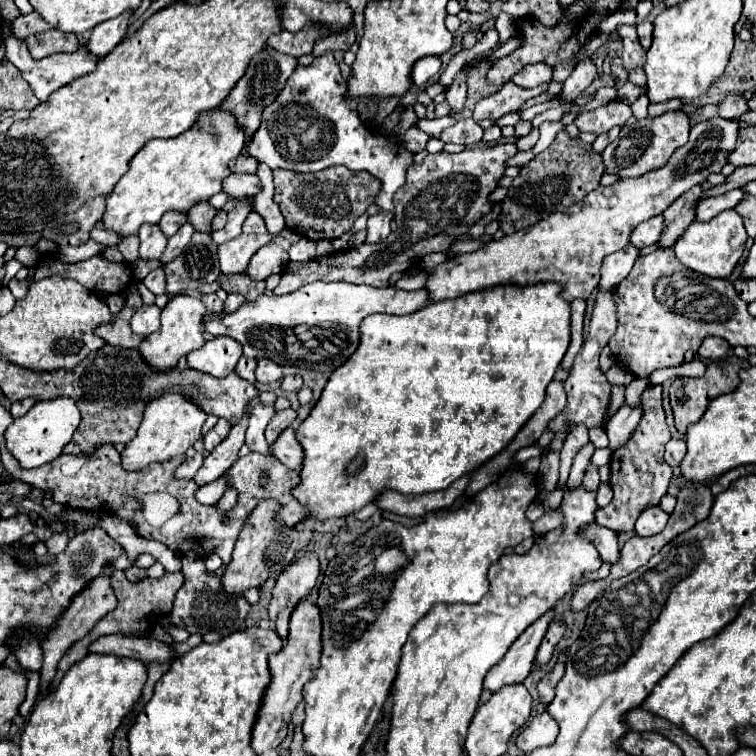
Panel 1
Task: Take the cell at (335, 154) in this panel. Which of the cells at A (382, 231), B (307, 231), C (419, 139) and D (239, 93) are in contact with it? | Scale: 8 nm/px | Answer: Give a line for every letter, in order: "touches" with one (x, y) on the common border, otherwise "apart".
A: touches (387, 212)
B: touches (333, 166)
C: touches (407, 149)
D: touches (267, 106)

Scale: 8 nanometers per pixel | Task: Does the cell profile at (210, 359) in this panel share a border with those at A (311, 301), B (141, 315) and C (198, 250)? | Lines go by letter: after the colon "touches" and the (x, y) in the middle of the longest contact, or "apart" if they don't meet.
A: touches (234, 340)
B: apart
C: apart

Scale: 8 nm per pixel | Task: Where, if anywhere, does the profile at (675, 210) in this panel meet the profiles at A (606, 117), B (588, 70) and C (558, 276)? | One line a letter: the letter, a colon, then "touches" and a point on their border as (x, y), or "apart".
A: apart
B: apart
C: touches (679, 196)

